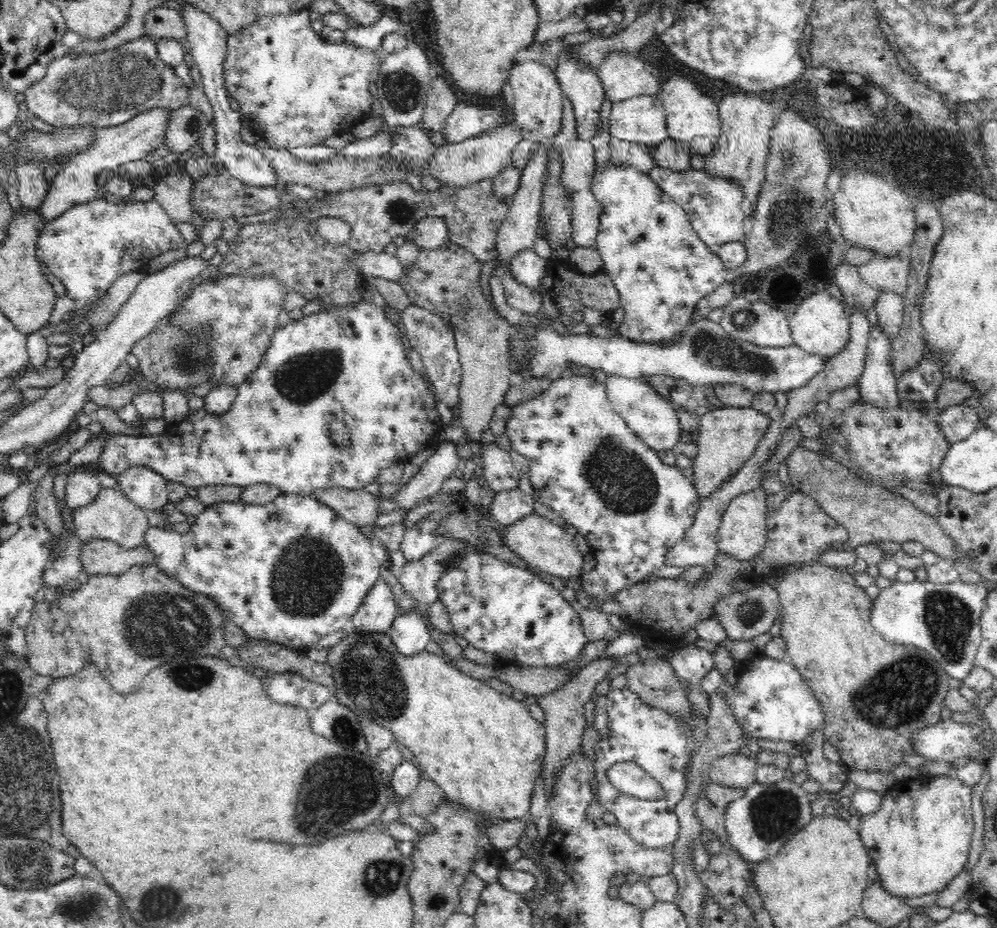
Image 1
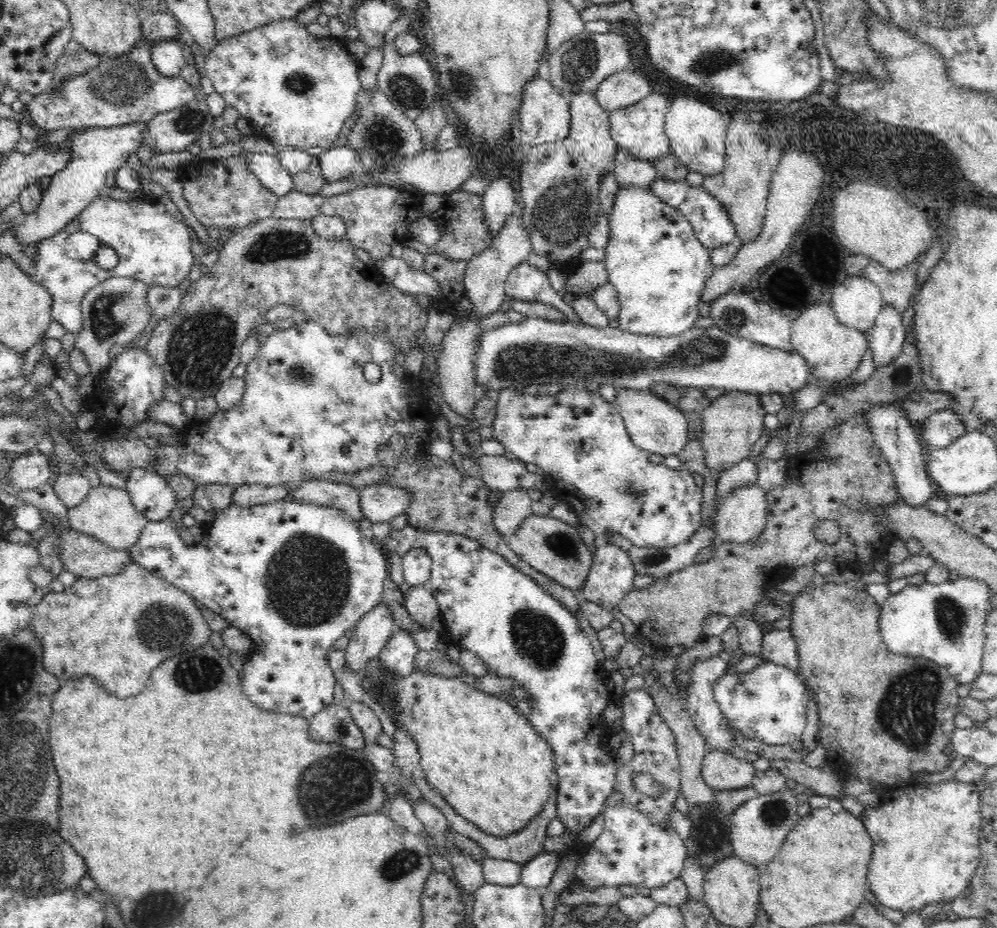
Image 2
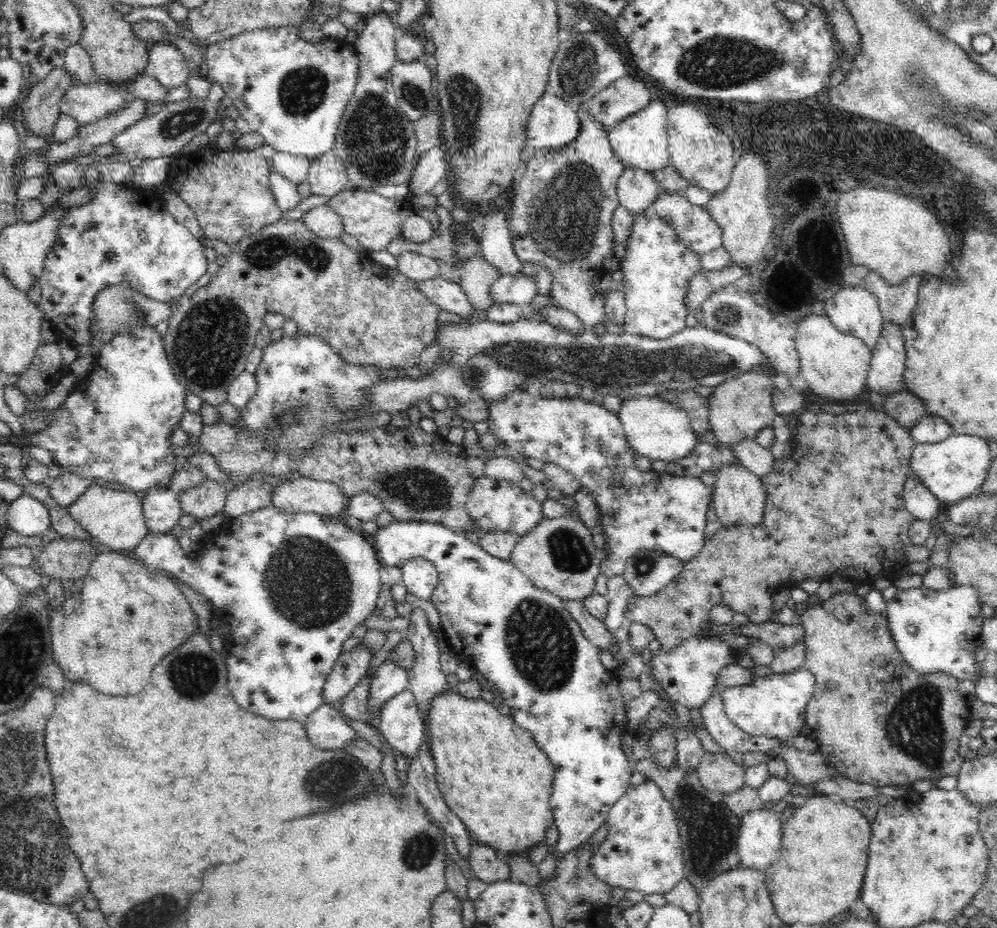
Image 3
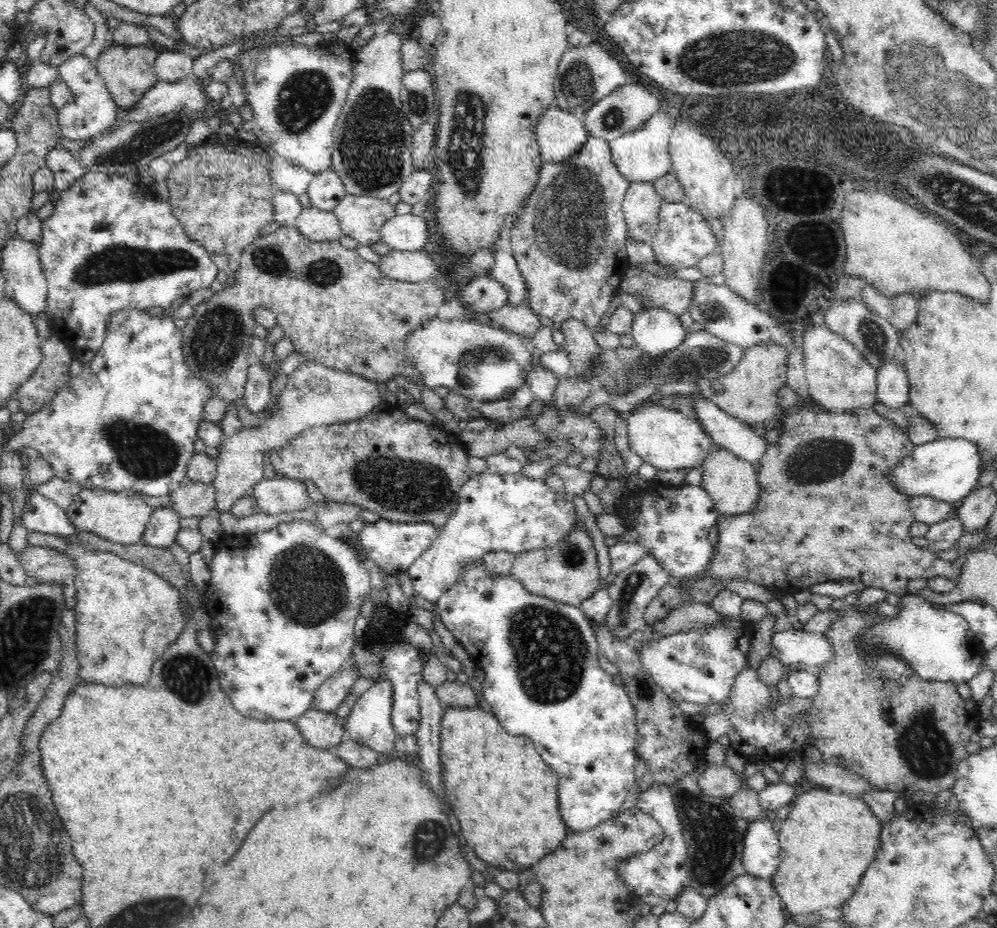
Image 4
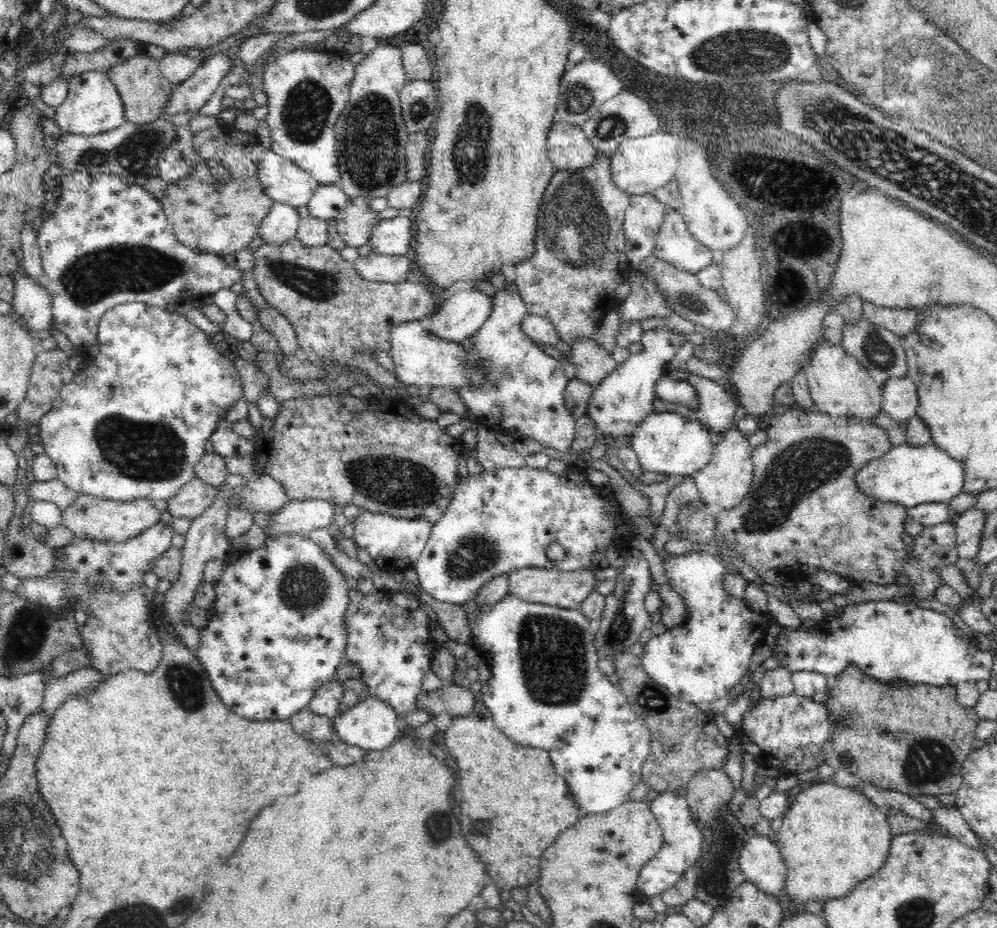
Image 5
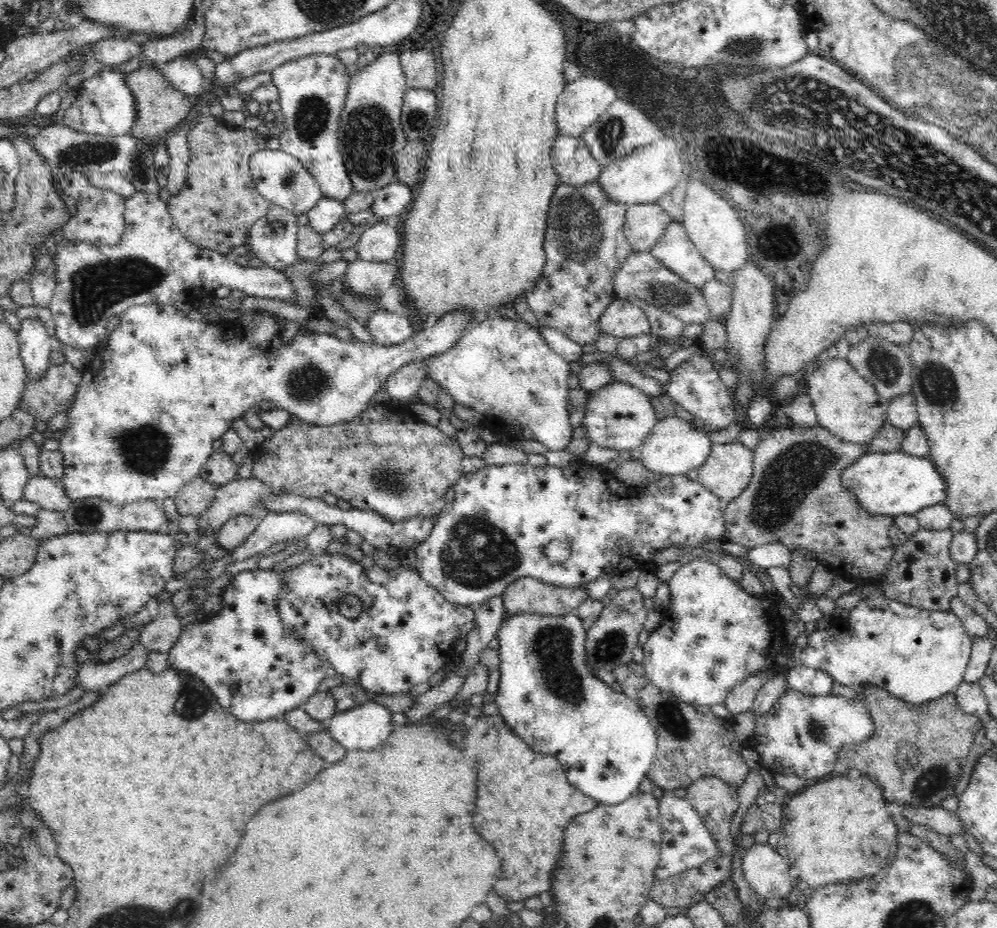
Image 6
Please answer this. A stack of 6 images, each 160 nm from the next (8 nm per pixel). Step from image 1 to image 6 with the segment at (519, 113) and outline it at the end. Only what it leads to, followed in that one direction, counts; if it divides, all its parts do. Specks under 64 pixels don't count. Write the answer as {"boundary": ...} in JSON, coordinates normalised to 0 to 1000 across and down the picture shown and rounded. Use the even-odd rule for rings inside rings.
{"boundary":[[[560,143],[556,150],[553,171],[561,196],[572,197],[578,203],[598,194],[604,183],[583,147]]]}

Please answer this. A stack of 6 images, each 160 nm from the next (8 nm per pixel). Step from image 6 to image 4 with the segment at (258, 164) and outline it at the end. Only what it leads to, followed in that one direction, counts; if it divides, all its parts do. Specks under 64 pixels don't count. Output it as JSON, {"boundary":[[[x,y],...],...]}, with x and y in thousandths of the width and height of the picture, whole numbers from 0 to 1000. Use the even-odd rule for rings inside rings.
{"boundary":[[[279,166],[272,170],[270,178],[273,205],[293,207],[298,212],[308,209],[314,186]]]}

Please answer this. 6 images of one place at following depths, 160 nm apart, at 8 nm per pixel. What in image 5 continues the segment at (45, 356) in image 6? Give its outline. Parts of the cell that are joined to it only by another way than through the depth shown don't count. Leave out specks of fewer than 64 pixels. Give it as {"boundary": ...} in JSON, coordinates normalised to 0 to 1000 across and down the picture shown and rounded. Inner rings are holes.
{"boundary":[[[23,287],[12,293],[11,300],[14,301],[14,307],[16,307],[14,308],[12,339],[16,338],[16,341],[21,343],[16,345],[20,347],[22,352],[26,349],[29,356],[49,356],[53,349],[52,325],[45,305],[39,306],[39,304],[29,300]]]}

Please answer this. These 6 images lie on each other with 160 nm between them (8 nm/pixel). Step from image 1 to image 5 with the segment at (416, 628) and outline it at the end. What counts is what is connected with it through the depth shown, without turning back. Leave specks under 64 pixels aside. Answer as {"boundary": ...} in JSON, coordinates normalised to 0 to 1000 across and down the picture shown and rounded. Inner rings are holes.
{"boundary":[[[370,750],[358,761],[337,772],[334,782],[337,792],[344,798],[347,798],[347,801],[357,803],[368,809],[381,809],[389,806],[391,802],[401,795],[402,789],[397,782],[399,774],[393,761],[383,754]]]}

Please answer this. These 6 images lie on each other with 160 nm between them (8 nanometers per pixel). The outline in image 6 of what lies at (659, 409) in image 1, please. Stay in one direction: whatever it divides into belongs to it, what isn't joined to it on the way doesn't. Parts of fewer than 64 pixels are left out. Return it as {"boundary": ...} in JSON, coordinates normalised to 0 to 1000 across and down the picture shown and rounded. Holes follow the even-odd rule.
{"boundary":[[[671,448],[658,452],[657,458],[641,484],[643,498],[650,506],[670,513],[689,512],[692,506],[699,506],[710,496],[714,485],[714,473],[707,460]]]}

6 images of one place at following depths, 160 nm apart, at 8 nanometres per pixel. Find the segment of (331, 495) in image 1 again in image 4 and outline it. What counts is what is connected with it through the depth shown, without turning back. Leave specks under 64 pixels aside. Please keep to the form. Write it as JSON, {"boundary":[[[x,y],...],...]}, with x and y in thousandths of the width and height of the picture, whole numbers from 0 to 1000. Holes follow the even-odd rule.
{"boundary":[[[290,515],[263,516],[253,526],[261,551],[267,554],[305,550],[313,539],[308,524]]]}

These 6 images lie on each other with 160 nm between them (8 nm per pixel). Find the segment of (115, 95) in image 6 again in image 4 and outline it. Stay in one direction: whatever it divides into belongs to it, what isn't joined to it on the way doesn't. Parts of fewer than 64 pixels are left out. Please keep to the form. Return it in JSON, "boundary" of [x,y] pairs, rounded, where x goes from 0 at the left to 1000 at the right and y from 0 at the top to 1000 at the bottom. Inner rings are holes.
{"boundary":[[[83,57],[72,59],[58,74],[58,84],[63,86],[74,100],[74,108],[70,112],[57,117],[60,147],[68,151],[85,151],[102,145],[115,133],[118,114],[106,95],[106,89],[98,74]]]}

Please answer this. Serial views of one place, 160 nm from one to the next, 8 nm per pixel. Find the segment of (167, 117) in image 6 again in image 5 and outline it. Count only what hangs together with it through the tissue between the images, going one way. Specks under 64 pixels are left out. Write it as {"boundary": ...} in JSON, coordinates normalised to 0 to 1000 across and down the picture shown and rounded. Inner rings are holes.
{"boundary":[[[138,56],[133,61],[124,64],[124,67],[110,72],[106,79],[123,108],[126,129],[144,134],[164,123],[175,91],[161,79],[156,64]]]}

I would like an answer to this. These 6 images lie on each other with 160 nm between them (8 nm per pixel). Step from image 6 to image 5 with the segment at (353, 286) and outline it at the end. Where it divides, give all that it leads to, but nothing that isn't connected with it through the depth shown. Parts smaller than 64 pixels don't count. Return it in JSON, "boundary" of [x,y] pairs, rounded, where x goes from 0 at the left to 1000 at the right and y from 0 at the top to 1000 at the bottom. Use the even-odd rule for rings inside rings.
{"boundary":[[[372,273],[370,276],[362,276],[355,284],[362,300],[370,304],[399,306],[408,303],[413,295],[413,280],[405,275]]]}

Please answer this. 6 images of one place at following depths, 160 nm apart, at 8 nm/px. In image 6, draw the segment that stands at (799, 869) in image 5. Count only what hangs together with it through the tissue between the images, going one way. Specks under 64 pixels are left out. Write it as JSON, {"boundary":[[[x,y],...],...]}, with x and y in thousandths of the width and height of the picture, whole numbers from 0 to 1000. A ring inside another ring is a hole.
{"boundary":[[[844,833],[809,846],[806,853],[792,861],[789,866],[788,886],[786,886],[784,892],[782,892],[782,897],[785,901],[783,916],[785,921],[790,925],[792,931],[800,938],[801,944],[799,945],[799,949],[804,948],[804,950],[808,950],[808,953],[811,953],[813,959],[815,959],[830,953],[859,950],[861,947],[877,944],[877,942],[883,940],[883,938],[889,935],[892,931],[895,931],[901,918],[900,901],[902,895],[899,888],[895,885],[891,873],[889,873],[889,865],[890,862],[886,857],[886,851],[879,847],[879,844],[874,839],[865,835],[863,838],[859,838],[859,841],[852,841],[849,835]]]}

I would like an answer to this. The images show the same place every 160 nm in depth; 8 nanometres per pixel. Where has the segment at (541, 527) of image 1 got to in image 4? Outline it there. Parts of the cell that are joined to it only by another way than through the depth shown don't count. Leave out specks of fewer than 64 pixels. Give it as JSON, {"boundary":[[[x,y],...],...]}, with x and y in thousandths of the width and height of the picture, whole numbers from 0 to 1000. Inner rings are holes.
{"boundary":[[[578,566],[559,587],[530,595],[521,595],[513,612],[514,622],[522,625],[534,641],[550,643],[563,650],[582,654],[582,650],[592,644],[605,628],[600,617],[600,598],[592,574]]]}

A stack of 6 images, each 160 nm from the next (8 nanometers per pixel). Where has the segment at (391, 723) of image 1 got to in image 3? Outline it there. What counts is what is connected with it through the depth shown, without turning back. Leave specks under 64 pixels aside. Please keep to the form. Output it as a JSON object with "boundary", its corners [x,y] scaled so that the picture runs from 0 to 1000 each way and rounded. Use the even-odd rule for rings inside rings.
{"boundary":[[[451,741],[433,752],[425,792],[439,828],[439,849],[451,873],[465,886],[473,905],[479,905],[508,921],[530,917],[548,907],[549,894],[557,886],[553,872],[557,828],[534,791],[499,765],[498,755],[470,754],[457,741]]]}

